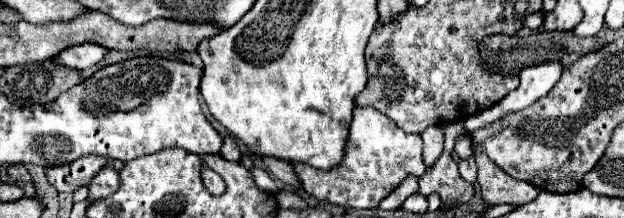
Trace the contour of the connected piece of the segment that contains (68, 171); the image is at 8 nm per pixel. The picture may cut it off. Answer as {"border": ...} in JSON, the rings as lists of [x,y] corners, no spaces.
{"border":[[[85,156],[81,160],[75,160],[73,164],[47,168],[45,176],[49,184],[53,184],[59,192],[75,192],[81,186],[87,186],[95,172],[99,172],[105,164],[109,164],[109,158],[101,156]]]}

